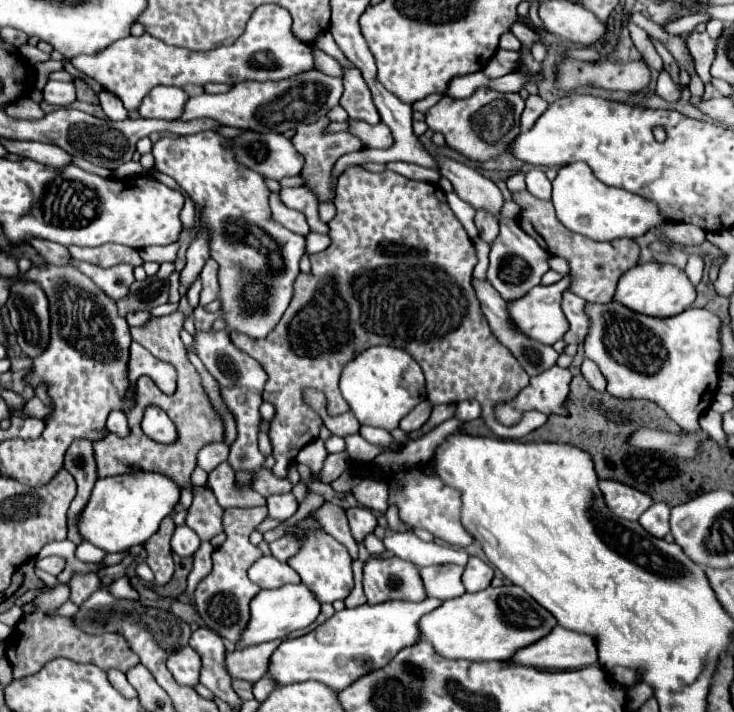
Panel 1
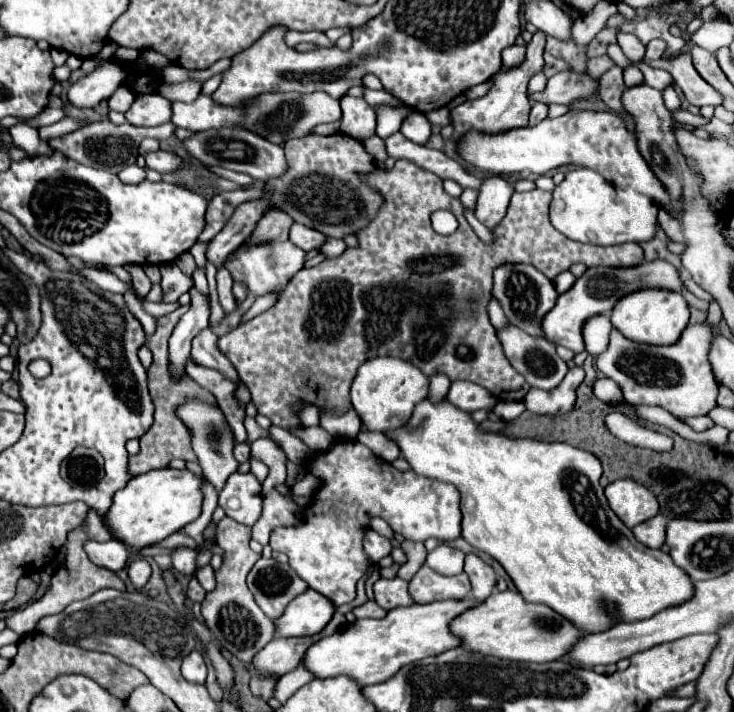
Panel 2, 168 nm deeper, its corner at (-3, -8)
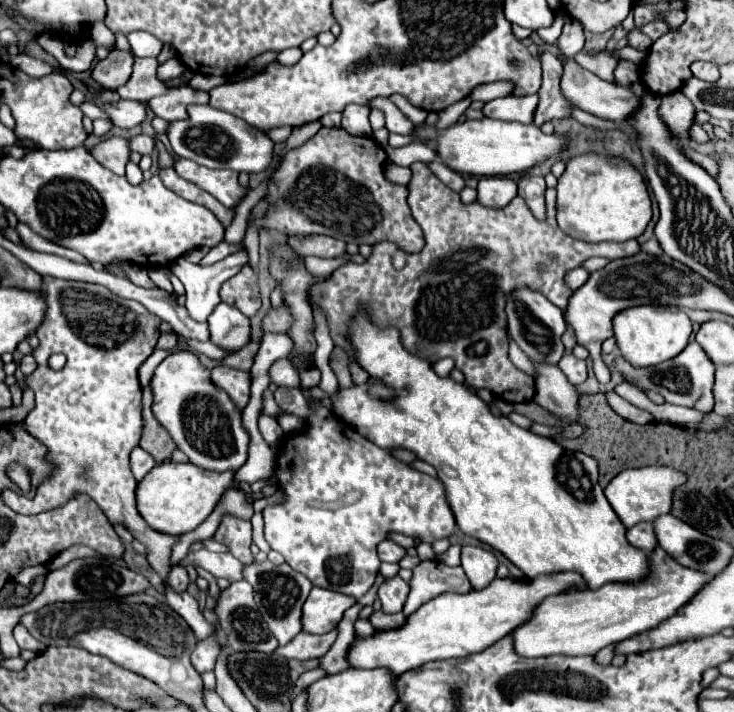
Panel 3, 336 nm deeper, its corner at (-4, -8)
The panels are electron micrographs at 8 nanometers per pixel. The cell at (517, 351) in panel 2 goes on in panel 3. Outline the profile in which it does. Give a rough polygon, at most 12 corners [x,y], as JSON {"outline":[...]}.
{"outline":[[533,364],[535,402],[577,420],[577,390],[557,364]]}

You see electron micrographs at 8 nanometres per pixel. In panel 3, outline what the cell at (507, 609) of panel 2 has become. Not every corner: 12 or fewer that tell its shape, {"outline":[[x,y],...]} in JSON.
{"outline":[[659,546],[635,584],[547,596],[525,658],[593,656],[655,628],[711,578]]}

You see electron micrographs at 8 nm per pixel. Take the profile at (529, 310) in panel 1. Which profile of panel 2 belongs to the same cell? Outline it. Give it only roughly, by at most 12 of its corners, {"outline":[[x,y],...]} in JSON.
{"outline":[[666,260],[588,268],[544,316],[552,344],[584,352],[586,320],[646,288],[686,290]]}

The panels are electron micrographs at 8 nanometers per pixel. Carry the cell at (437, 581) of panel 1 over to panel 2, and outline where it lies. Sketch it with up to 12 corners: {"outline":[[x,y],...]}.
{"outline":[[422,566],[410,580],[416,604],[470,596],[466,572]]}

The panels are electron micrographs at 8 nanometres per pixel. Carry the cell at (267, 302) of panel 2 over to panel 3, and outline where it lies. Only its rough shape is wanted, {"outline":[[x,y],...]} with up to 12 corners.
{"outline":[[307,256],[305,266],[314,278],[328,276],[348,260]]}

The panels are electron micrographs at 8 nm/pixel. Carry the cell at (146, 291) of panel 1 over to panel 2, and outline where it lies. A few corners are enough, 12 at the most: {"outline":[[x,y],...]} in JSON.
{"outline":[[162,264],[164,302],[176,302],[194,284],[176,264]]}

